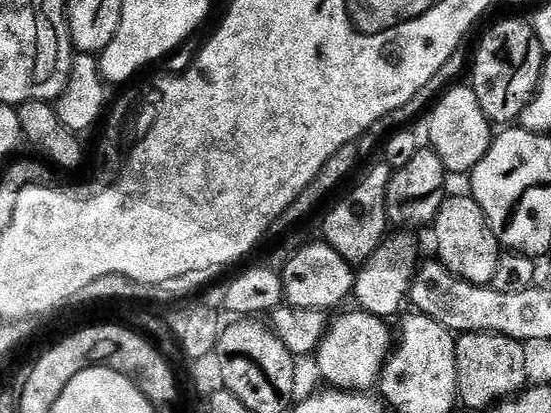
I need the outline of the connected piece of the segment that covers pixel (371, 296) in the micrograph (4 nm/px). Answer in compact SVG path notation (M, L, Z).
M397 230L383 240L374 254L365 260L352 277L352 297L356 307L377 317L390 318L404 304L411 279L419 264L419 240L414 231Z

